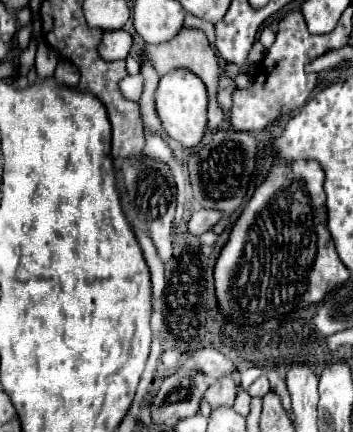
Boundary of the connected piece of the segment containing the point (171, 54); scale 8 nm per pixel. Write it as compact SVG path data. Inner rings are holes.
M183 27L171 41L165 41L163 45L151 45L147 43L141 51L143 59L149 59L153 63L153 69L157 71L157 75L165 75L169 69L177 69L177 67L185 67L189 71L193 71L197 77L203 79L203 83L207 85L209 91L209 121L207 121L207 129L215 129L223 123L223 111L217 105L215 93L217 93L217 77L219 77L219 63L217 63L217 55L211 49L205 33L201 29L193 29L193 27Z

